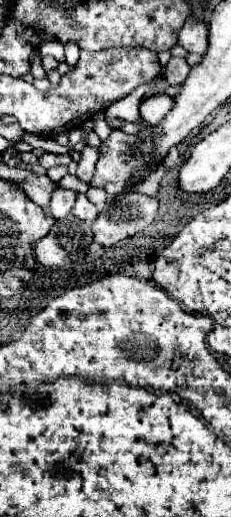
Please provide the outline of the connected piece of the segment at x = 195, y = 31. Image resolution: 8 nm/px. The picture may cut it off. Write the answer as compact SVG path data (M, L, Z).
M187 17L185 25L179 31L179 45L187 49L189 53L205 55L205 49L209 45L209 27L203 21L197 21L195 17Z

